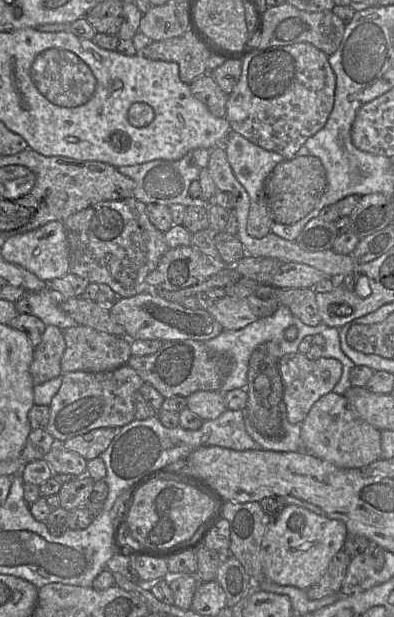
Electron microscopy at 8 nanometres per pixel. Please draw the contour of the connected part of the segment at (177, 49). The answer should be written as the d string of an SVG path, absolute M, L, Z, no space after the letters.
M189 31L180 37L151 41L137 54L150 60L177 63L180 79L188 85L208 73L207 60L210 54Z

